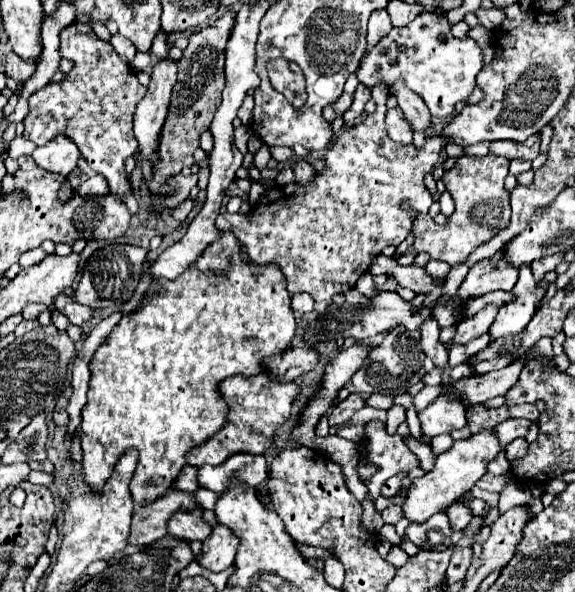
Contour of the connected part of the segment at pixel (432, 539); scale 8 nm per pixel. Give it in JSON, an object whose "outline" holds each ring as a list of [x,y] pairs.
{"outline":[[[436,513],[434,517],[426,519],[424,523],[412,523],[406,529],[406,539],[410,539],[420,549],[440,551],[450,547],[450,537],[454,529],[450,525],[450,519],[446,513]]]}

